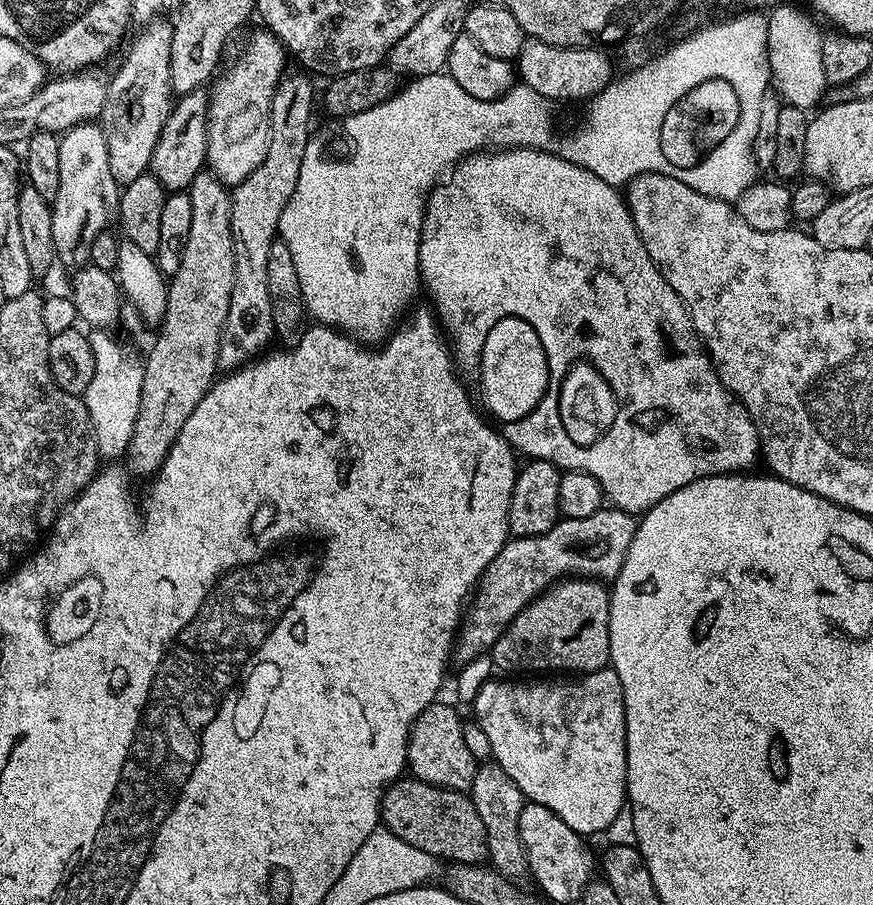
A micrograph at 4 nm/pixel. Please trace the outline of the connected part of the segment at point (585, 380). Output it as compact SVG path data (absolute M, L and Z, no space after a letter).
M572 356L572 360L564 364L564 372L566 375L558 385L556 396L556 420L560 420L564 436L568 436L576 448L596 448L600 440L608 440L608 436L612 436L612 428L616 428L616 420L620 420L620 412L624 412L624 400L620 400L616 384L600 372L600 364L596 364L592 356Z

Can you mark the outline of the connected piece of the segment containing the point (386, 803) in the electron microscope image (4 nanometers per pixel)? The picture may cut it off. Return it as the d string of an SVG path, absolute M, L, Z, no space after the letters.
M400 778L389 783L386 791L379 798L378 807L383 827L393 832L398 838L402 838L402 842L410 842L410 846L414 846L418 850L426 850L431 856L437 858L445 856L445 861L459 864L483 863L488 855L486 830L471 795L455 788L428 784L425 780L404 779Z

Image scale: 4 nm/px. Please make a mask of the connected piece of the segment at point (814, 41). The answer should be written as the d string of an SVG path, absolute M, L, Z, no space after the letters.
M780 6L768 16L768 65L773 87L781 99L802 109L811 109L828 81L822 60L823 31L802 11Z

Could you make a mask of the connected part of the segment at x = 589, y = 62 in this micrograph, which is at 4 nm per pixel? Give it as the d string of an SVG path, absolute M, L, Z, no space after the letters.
M529 39L518 57L518 74L527 87L551 102L583 102L607 87L614 79L612 60L599 47L559 48Z

